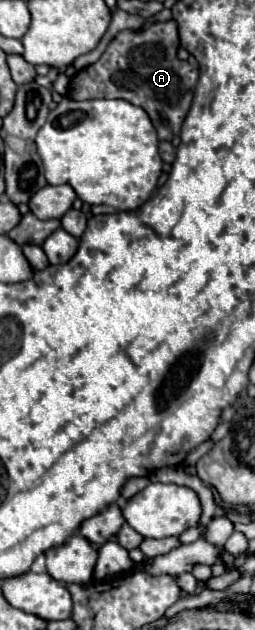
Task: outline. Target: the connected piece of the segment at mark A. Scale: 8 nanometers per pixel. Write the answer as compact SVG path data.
M175 21L153 23L145 31L121 31L105 49L101 59L75 75L69 85L69 97L87 99L125 99L147 111L161 141L171 141L181 129L191 107L193 87L199 79L197 67L177 57L179 29Z

